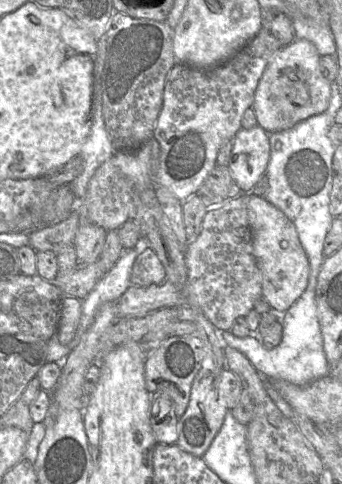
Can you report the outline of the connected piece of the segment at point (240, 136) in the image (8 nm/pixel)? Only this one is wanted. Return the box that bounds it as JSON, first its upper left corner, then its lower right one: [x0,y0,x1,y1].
[228,125,270,194]

